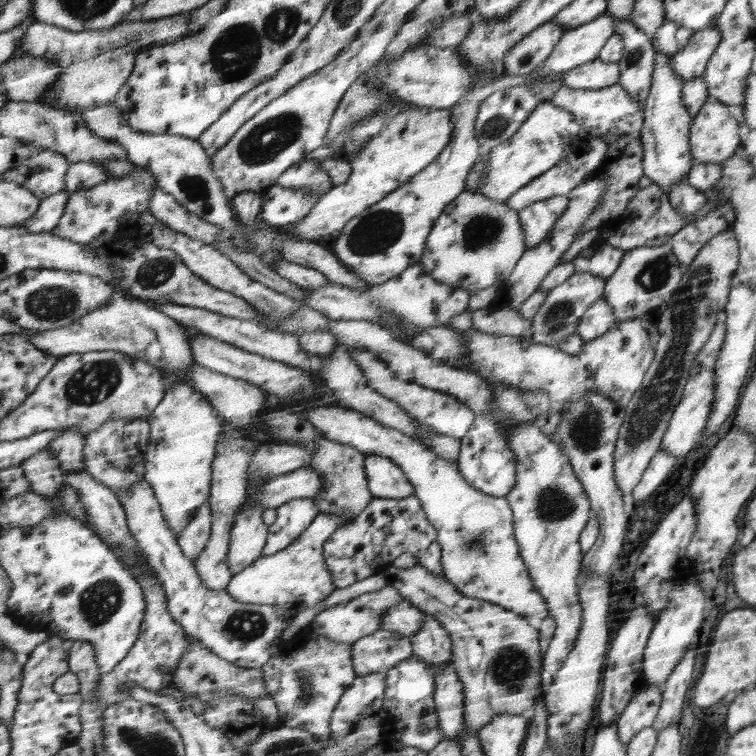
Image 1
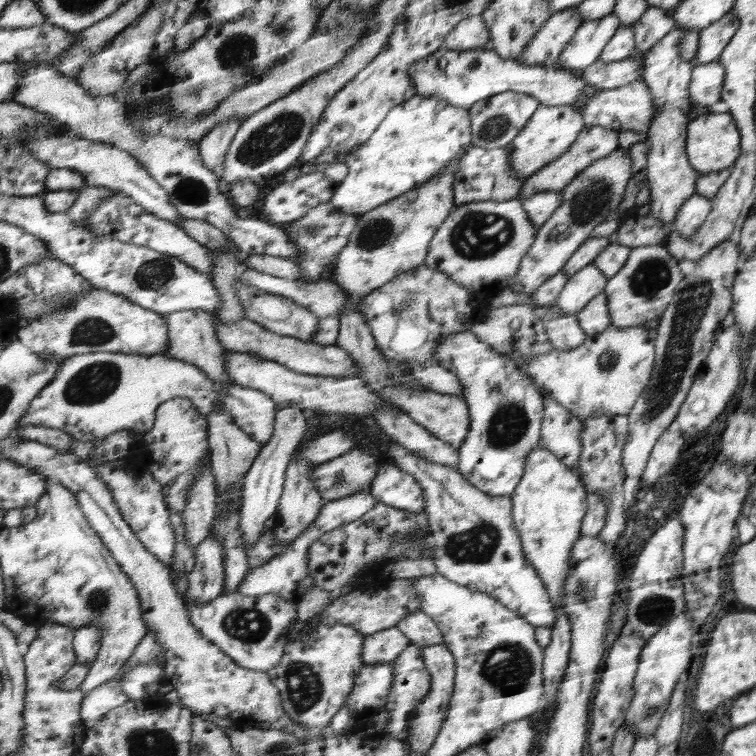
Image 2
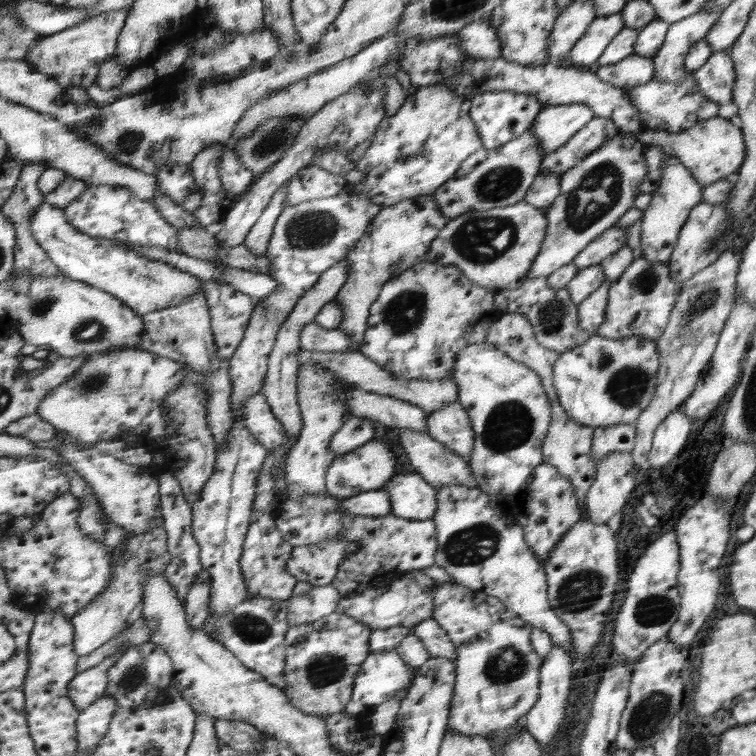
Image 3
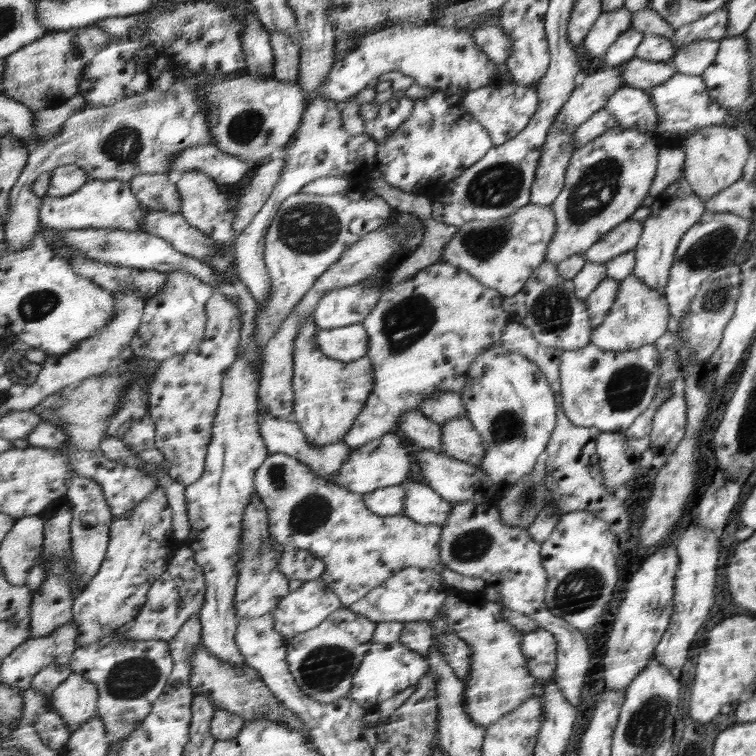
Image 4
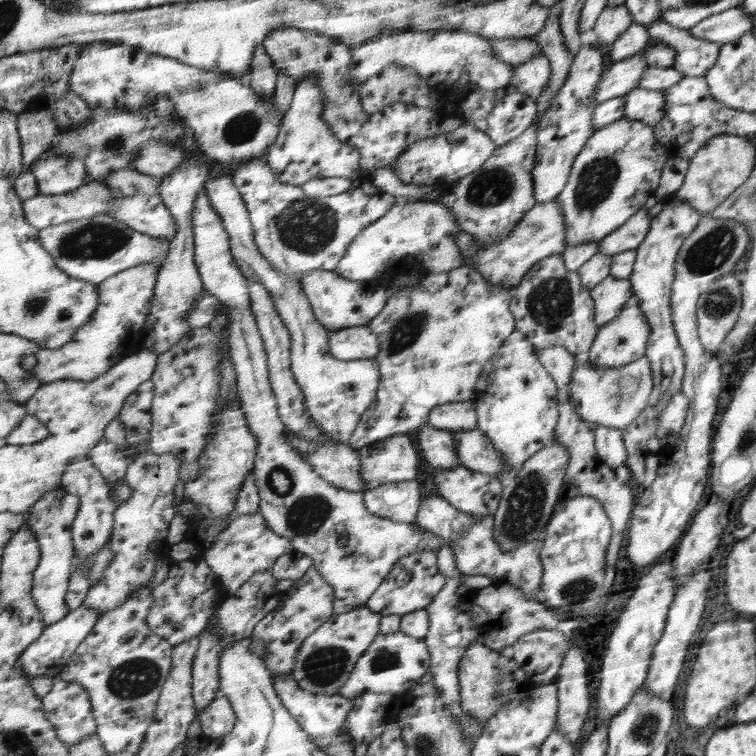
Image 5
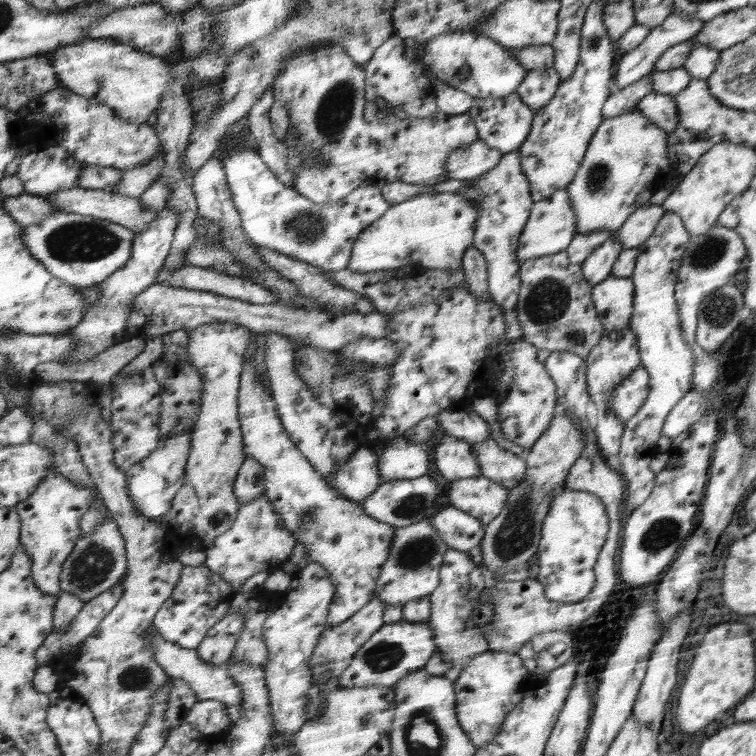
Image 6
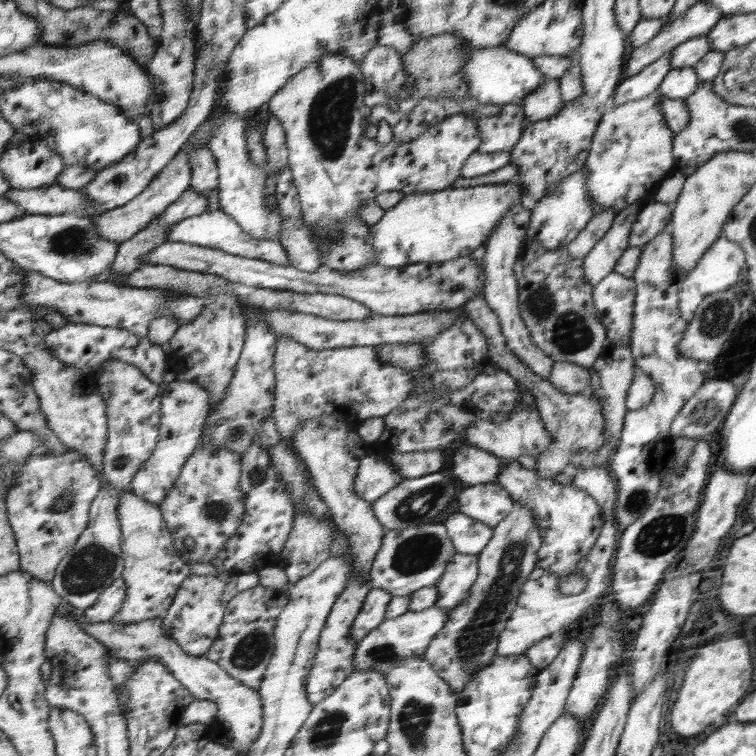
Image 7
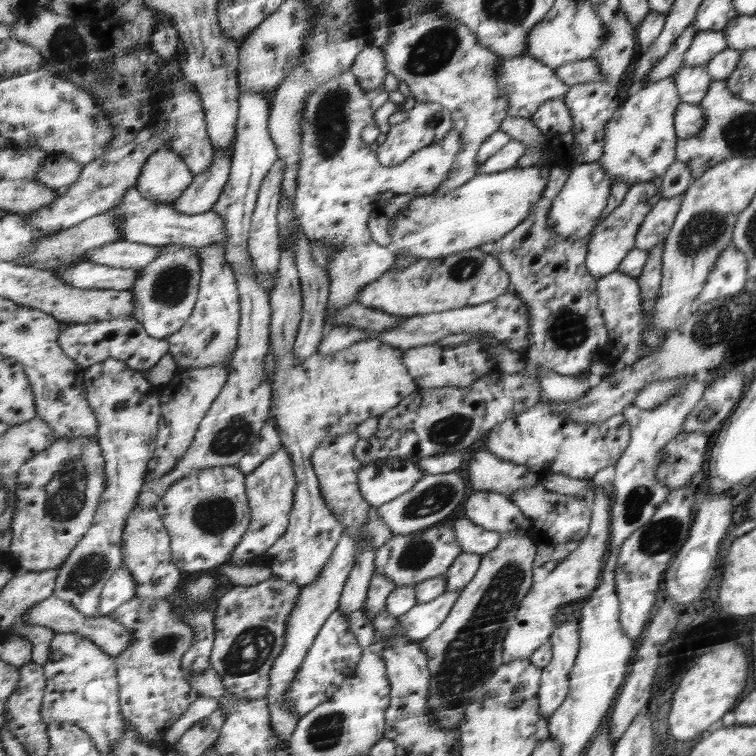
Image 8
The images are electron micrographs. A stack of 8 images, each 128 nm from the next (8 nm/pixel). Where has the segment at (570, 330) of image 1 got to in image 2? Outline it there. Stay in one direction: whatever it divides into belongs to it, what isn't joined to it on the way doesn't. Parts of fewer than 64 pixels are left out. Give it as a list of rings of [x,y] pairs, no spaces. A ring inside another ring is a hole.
[[[593,264],[568,278],[554,306],[566,316],[578,315],[607,287],[607,276]]]

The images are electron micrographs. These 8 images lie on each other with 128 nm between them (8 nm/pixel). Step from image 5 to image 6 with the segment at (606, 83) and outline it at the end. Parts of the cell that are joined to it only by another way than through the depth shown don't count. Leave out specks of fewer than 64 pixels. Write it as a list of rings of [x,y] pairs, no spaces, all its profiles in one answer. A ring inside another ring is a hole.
[[[672,13],[664,19],[660,26],[651,28],[651,32],[636,49],[622,55],[622,59],[618,62],[618,70],[614,80],[612,80],[612,91],[622,90],[634,82],[638,82],[640,78],[644,78],[646,74],[653,71],[656,61],[663,55],[663,52],[668,50],[671,46],[680,44],[695,37],[701,31],[704,21],[690,21],[688,17],[684,18],[678,13]]]

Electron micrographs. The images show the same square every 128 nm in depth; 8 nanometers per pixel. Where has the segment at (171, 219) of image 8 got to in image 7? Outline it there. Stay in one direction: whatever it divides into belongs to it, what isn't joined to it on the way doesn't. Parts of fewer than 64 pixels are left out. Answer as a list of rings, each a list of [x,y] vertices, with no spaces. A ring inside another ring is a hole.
[[[222,211],[203,212],[198,216],[181,220],[173,224],[167,230],[168,241],[192,242],[200,246],[217,247],[230,254],[267,260],[279,265],[289,265],[289,260],[284,247],[278,242],[268,239],[257,239],[251,237],[242,227],[229,215]]]

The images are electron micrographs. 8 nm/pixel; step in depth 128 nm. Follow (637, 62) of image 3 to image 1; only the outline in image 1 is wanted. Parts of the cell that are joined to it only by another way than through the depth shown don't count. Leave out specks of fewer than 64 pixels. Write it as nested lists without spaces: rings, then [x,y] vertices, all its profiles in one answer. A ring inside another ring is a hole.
[[[598,58],[568,70],[558,78],[560,83],[568,88],[599,90],[617,84],[620,77],[618,62],[608,63]]]

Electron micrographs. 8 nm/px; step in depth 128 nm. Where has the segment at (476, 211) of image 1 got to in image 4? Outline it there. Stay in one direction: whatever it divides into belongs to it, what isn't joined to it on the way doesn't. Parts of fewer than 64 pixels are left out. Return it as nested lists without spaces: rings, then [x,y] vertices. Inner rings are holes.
[[[528,203],[512,214],[507,214],[498,220],[473,220],[463,224],[458,233],[446,245],[444,249],[444,261],[448,264],[460,267],[468,274],[474,275],[479,282],[486,287],[491,287],[503,297],[512,297],[523,290],[528,280],[535,273],[535,269],[543,264],[547,254],[548,245],[551,244],[558,221],[551,205],[537,205]]]

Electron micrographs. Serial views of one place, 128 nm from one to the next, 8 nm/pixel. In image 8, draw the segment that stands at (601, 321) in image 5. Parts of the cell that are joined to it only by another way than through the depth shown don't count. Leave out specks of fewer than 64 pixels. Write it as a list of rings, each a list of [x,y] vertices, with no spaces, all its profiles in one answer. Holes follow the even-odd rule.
[[[619,270],[608,274],[607,277],[598,280],[599,307],[603,312],[603,319],[606,320],[607,329],[610,331],[610,341],[606,345],[603,354],[607,357],[615,357],[630,366],[642,357],[643,330],[642,322],[642,298],[638,282],[633,277],[623,274]]]

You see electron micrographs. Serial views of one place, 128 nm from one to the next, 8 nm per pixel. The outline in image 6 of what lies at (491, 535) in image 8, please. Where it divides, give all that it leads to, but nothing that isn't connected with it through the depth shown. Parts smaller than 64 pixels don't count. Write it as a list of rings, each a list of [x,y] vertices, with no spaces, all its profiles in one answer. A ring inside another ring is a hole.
[[[452,504],[437,510],[428,520],[442,535],[444,542],[454,550],[471,553],[486,536],[487,527],[480,519]]]

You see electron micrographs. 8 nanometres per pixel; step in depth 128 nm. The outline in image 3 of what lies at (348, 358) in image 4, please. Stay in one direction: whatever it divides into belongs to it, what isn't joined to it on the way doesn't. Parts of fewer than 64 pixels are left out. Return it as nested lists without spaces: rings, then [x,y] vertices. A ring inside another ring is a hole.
[[[313,321],[300,331],[302,350],[326,353],[356,351],[356,344],[352,342],[352,337],[345,335],[340,329],[325,330]]]

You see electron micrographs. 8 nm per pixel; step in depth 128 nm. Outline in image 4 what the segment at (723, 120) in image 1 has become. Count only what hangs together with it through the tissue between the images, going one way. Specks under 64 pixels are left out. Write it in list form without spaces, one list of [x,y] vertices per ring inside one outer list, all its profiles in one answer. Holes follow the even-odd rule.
[[[708,126],[697,130],[691,137],[683,141],[681,149],[686,155],[682,177],[687,179],[705,204],[711,196],[742,179],[744,164],[750,156],[748,140],[742,134],[738,134],[738,128],[735,127]]]

